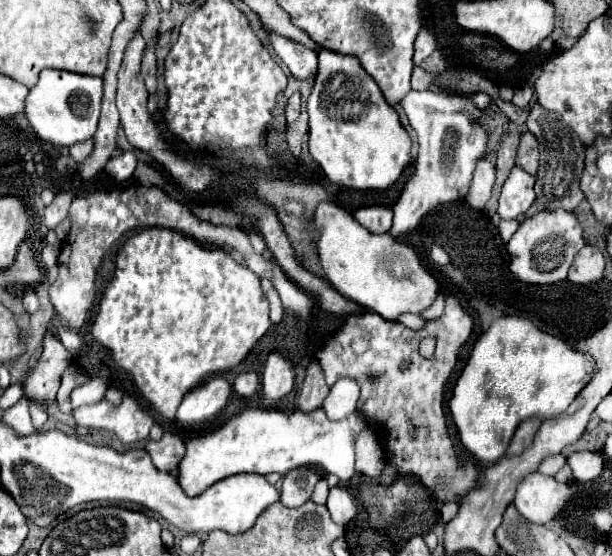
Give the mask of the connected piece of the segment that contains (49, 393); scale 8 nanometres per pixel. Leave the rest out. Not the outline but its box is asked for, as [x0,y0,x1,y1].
[23,333,69,407]

